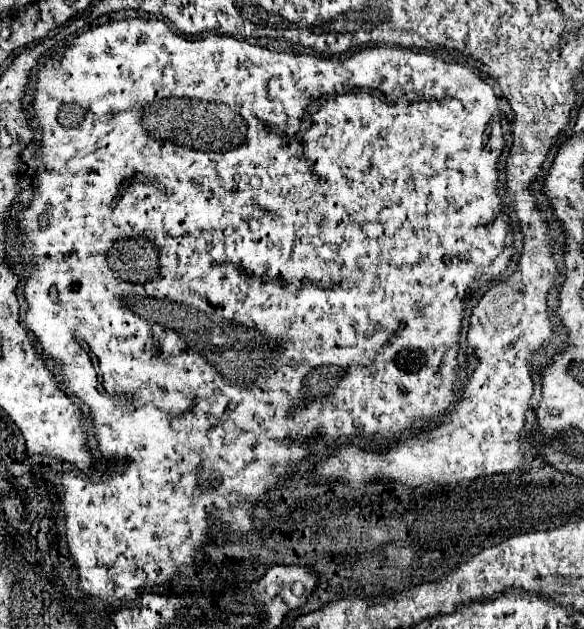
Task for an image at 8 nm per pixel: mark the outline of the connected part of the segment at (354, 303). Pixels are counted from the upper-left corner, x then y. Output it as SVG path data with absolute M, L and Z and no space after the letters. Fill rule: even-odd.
M137 17L137 19L121 19L121 21L111 21L111 23L103 23L103 25L99 25L99 27L95 27L95 29L89 29L89 31L85 31L85 33L81 33L81 35L79 35L79 37L75 37L75 39L73 39L73 41L71 41L71 43L69 43L69 45L67 45L67 47L63 47L63 51L59 51L59 53L55 53L55 55L51 55L51 57L49 57L49 61L47 61L47 63L45 63L45 67L41 67L41 71L39 71L39 77L37 77L37 93L35 93L35 101L33 101L33 109L29 109L29 111L33 111L33 113L35 113L35 115L37 115L37 121L39 121L39 127L41 127L41 131L43 131L43 133L41 133L41 141L39 141L39 149L37 149L37 155L35 155L35 167L37 167L37 169L35 169L35 189L33 189L33 201L31 201L31 205L29 205L29 209L21 209L21 211L17 211L17 221L19 221L19 231L17 231L17 237L19 237L19 239L21 239L21 243L23 243L23 245L27 245L27 249L25 249L25 253L23 253L23 263L25 263L25 265L27 265L27 269L29 269L29 273L31 273L31 275L29 275L29 283L27 283L27 289L25 289L25 299L27 299L27 303L29 303L29 311L27 311L27 317L25 317L25 323L27 323L27 329L29 329L29 331L33 331L33 335L35 335L35 337L37 337L37 339L39 339L39 343L41 343L41 347L43 347L43 349L45 349L45 351L47 351L47 353L49 353L49 355L51 355L51 357L53 357L53 359L55 359L55 361L57 361L57 363L59 363L59 365L61 365L61 369L59 369L59 375L61 375L61 379L63 379L63 385L65 385L65 389L67 389L67 391L69 391L69 393L71 393L71 395L75 395L75 397L79 397L79 399L81 399L81 401L83 401L83 403L87 403L87 405L89 405L89 407L91 407L91 419L93 419L93 425L95 425L95 437L97 437L97 441L99 441L99 449L101 449L101 453L103 453L103 455L105 455L105 457L109 457L109 459L111 459L111 461L113 461L113 465L117 465L117 467L115 467L115 471L113 471L113 475L111 475L111 477L109 477L109 473L107 473L107 477L97 477L97 473L93 473L93 475L91 475L91 477L87 477L87 475L67 475L67 481L65 481L65 475L63 475L63 477L61 477L61 479L63 479L63 485L65 485L65 487L67 487L67 489L65 489L65 513L67 513L67 543L69 543L69 551L71 551L71 555L73 555L73 559L75 559L75 563L77 563L77 569L79 569L79 581L81 581L81 589L83 589L83 591L87 591L87 593L89 593L89 595L95 595L95 597L99 597L99 599L101 599L101 601L103 601L103 603L105 603L105 605L117 605L117 603L131 603L131 601L133 601L133 599L135 599L135 595L137 595L137 589L139 589L139 587L141 587L141 585L145 585L145 583L147 583L147 585L159 585L159 583L167 583L167 581L173 581L173 579L175 579L175 577L181 577L181 575L191 575L191 573L193 573L193 571L195 571L195 569L193 569L193 567L195 567L195 555L197 555L197 549L201 549L201 545L203 545L203 541L205 541L205 537L207 537L207 533L209 533L209 529L211 529L211 530L212 530L212 529L213 529L213 528L214 528L214 527L216 527L216 525L213 525L213 519L211 519L211 513L213 513L213 509L215 509L215 507L217 507L217 501L227 501L227 503L229 503L229 505L233 505L233 507L247 507L247 509L250 509L250 508L251 508L251 504L254 504L254 503L256 503L256 502L258 502L258 501L259 501L259 500L262 500L262 497L263 497L263 495L265 495L265 493L267 493L267 491L269 491L269 489L271 489L271 487L275 487L275 485L279 485L279 483L281 483L281 481L285 481L285 475L287 475L287 471L289 471L289 469L291 469L291 467L293 467L293 465L297 465L297 463L299 463L299 461L301 461L301 459L305 459L305 457L307 457L307 455L309 455L309 453L313 453L313 451L321 451L321 449L325 449L325 445L327 445L327 443L329 443L329 441L337 441L337 439L355 439L355 437L365 437L365 439L369 439L369 437L371 437L371 439L373 439L373 441L383 441L383 439L387 439L387 437L399 437L399 435L401 435L401 433L403 433L403 431L405 431L405 429L409 429L409 427L411 427L411 423L413 423L413 421L415 421L415 419L417 419L417 417L423 417L423 419L433 419L433 417L437 417L437 415L443 415L443 413L445 413L445 411L447 411L447 410L448 410L448 409L449 409L449 408L450 408L450 406L451 406L451 405L452 405L452 404L453 404L453 401L454 401L454 400L455 400L455 392L454 392L454 383L455 383L455 377L457 377L457 365L459 365L459 363L457 363L457 357L455 357L455 355L457 355L457 351L459 351L459 331L461 331L461 319L463 319L463 311L465 311L465 301L467 301L467 299L469 299L469 297L471 297L471 293L473 293L473 291L475 291L475 289L479 289L479 287L481 287L481 285L483 285L483 287L485 287L485 285L489 285L489 283L491 283L491 281L493 281L493 279L497 279L497 277L499 277L499 275L501 275L501 273L503 273L503 271L505 271L505 269L507 269L507 267L509 267L509 261L511 261L511 255L513 255L513 249L511 249L511 247L513 247L513 245L511 245L511 237L509 237L509 245L507 245L507 233L509 233L509 217L507 217L507 215L505 215L505 213L503 213L503 207L501 207L501 197L499 197L499 193L497 193L497 181L499 181L499 171L497 171L497 169L493 169L493 161L499 161L499 155L501 155L501 149L503 149L503 147L505 147L505 141L503 141L503 135L501 135L501 123L499 123L499 109L497 109L497 97L495 97L495 93L493 93L493 89L491 89L491 85L489 85L489 83L485 83L485 81L483 81L483 79L481 79L481 77L479 77L479 75L477 75L477 73L473 73L473 71L471 71L471 69L469 69L469 67L467 67L467 66L466 66L466 65L464 65L464 64L459 64L459 63L451 63L451 62L447 62L447 61L444 61L444 60L442 60L442 59L437 59L437 57L435 57L435 55L429 55L429 53L423 53L423 51L411 51L411 49L397 49L397 47L371 47L371 49L361 49L361 51L355 51L355 53L353 53L353 55L349 55L349 57L345 57L345 59L340 59L340 58L337 58L337 57L328 57L328 58L324 58L324 57L322 57L322 58L321 58L321 57L318 57L318 56L315 56L315 55L314 55L314 54L296 54L296 55L295 55L295 54L294 54L294 53L279 53L279 52L277 52L277 51L269 51L269 49L266 49L266 48L262 48L262 47L260 47L260 46L258 46L258 45L253 45L253 44L250 44L250 43L247 43L247 41L243 41L243 39L233 39L233 37L229 37L229 35L207 35L207 37L187 37L187 35L179 35L179 33L175 33L175 31L171 31L171 29L169 29L169 25L167 25L167 23L165 23L165 21L161 21L161 19L139 19L139 17ZM83 107L87 107L87 109L89 109L89 113L85 113L85 115L91 115L91 117L83 117L83 119L79 119L79 121L81 121L81 123L77 123L77 119L75 119L75 117L77 117L77 111L79 111L79 115L83 115L83 113L81 113L81 111L83 111ZM51 141L69 141L69 143L71 143L71 141L87 141L87 145L93 145L93 147L107 147L107 149L109 149L109 147L111 147L111 149L115 149L115 147L117 147L117 155L119 155L119 157L127 157L127 169L129 169L129 171L127 171L127 173L123 173L123 175L121 175L121 177L119 177L119 175L117 175L117 181L119 181L119 183L115 183L115 185L119 185L119 187L125 187L125 191L123 191L123 193L121 193L121 195L119 195L119 197L117 197L117 203L115 203L115 207L113 207L113 205L111 205L111 203L109 203L109 205L105 205L105 207L101 207L101 209L99 209L99 207L97 207L97 213L95 213L95 207L93 207L93 213L91 213L91 211L89 211L89 213L87 213L87 215L79 215L79 213L53 213L53 211L55 211L55 207L51 207L51 205L53 205L53 201L51 201L51 197L47 197L47 161L49 161L49 155L51 155ZM185 161L189 161L189 165L197 165L197 167L193 167L193 169L173 169L173 165L185 165ZM117 549L135 549L135 567L133 567L133 563L131 563L131 569L129 569L129 571L127 571L127 575L129 575L129 577L125 577L125 573L113 573L113 565L117 565Z

